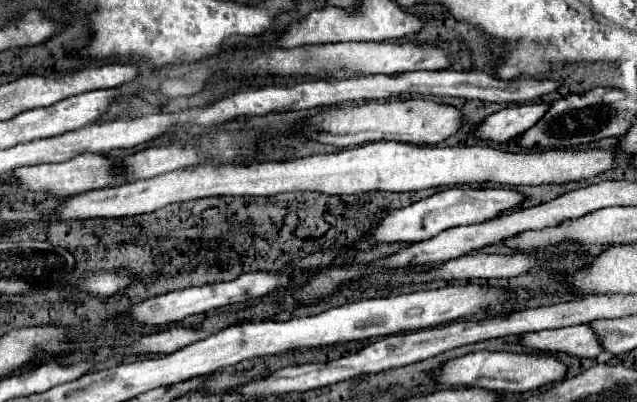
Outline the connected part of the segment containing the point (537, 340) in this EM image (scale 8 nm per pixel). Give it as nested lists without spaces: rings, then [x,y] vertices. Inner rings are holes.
[[[590,325],[526,333],[522,337],[522,343],[534,351],[544,353],[568,353],[578,357],[598,357],[602,353],[600,337]]]

